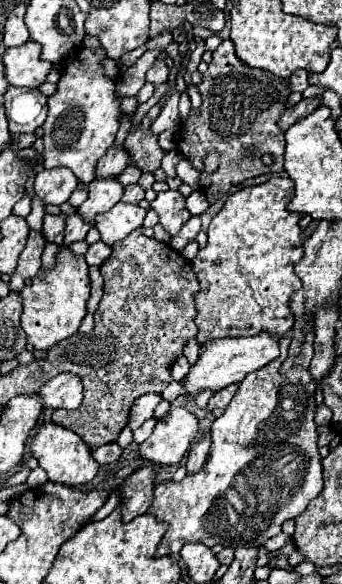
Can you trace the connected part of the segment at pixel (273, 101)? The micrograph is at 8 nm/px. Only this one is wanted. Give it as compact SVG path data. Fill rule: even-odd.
M227 38L213 52L213 62L203 74L199 92L203 96L201 112L189 116L187 124L179 132L177 150L197 170L201 170L199 186L205 192L209 204L217 202L219 198L225 198L231 192L231 186L237 186L247 178L283 170L285 138L277 122L287 110L285 104L291 94L289 80L279 80L279 76L271 76L271 72L263 72L261 68L255 70L249 64L243 64L243 60L239 60L239 56L235 54L235 44ZM247 146L255 148L255 158L243 156L243 150ZM209 150L219 152L219 166L215 172L205 174L203 160ZM263 154L271 154L273 164L263 164Z

